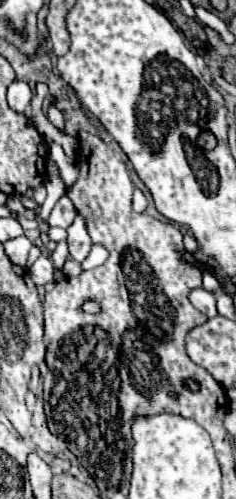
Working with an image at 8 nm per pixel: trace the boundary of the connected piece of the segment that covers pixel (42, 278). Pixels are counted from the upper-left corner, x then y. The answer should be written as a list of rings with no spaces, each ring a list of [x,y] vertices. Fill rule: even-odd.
[[[41,255],[30,268],[30,274],[36,286],[45,286],[48,282],[52,282],[52,272],[54,272],[52,262],[44,255]]]

